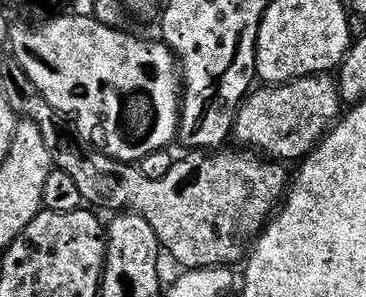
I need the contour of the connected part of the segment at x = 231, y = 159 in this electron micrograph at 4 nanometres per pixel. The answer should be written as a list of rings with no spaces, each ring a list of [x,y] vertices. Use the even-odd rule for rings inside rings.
[[[190,150],[189,152],[185,153],[187,155],[183,156],[181,159],[176,158],[172,162],[166,175],[160,178],[154,178],[153,182],[149,183],[149,185],[145,183],[145,211],[147,211],[147,216],[145,216],[144,219],[149,225],[151,225],[155,232],[155,241],[158,242],[157,258],[161,262],[169,263],[169,261],[174,261],[175,264],[183,267],[182,270],[189,271],[196,270],[198,266],[234,266],[242,260],[242,257],[244,256],[244,253],[247,249],[247,244],[252,240],[253,237],[252,233],[250,235],[249,232],[254,230],[253,232],[257,233],[264,228],[266,221],[273,213],[271,212],[273,207],[275,206],[275,209],[278,206],[280,199],[284,196],[289,181],[289,177],[286,177],[284,171],[275,164],[261,161],[251,156],[254,154],[251,154],[250,152],[242,152],[243,153],[235,153],[233,155],[217,155],[221,153],[211,154],[206,150]]]

